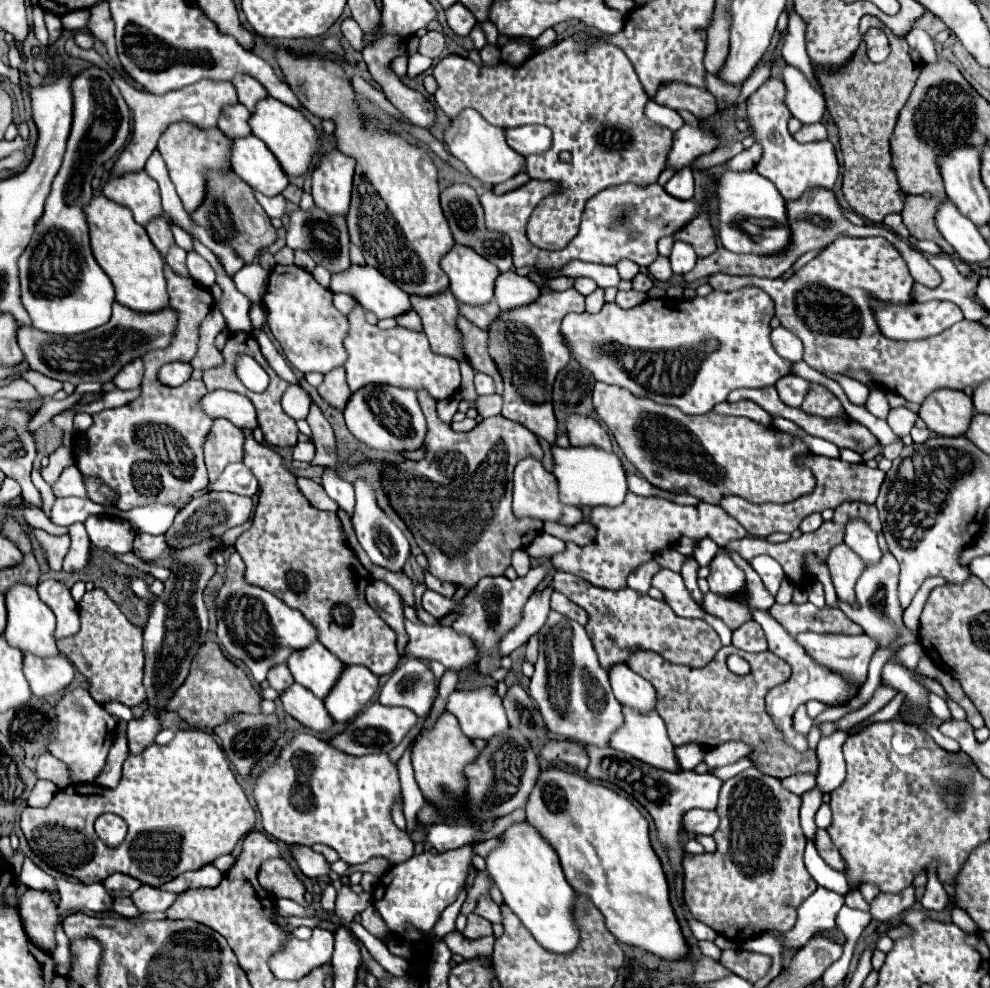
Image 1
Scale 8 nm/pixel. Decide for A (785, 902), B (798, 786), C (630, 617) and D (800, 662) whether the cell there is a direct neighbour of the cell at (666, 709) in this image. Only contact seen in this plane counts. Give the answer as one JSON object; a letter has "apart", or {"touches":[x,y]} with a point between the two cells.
{"A":{"touches":[771,776]},"B":{"touches":[800,773]},"C":{"touches":[671,661]},"D":{"touches":[768,692]}}

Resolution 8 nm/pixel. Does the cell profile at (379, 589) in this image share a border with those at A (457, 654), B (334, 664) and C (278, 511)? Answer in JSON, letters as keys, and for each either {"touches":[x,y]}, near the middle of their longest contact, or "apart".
{"A":{"touches":[407,636]},"B":"apart","C":{"touches":[386,624]}}

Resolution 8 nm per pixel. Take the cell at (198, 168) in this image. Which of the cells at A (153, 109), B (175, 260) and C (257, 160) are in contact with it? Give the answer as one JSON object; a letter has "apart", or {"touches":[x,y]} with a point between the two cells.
{"A":{"touches":[179,121]},"B":"apart","C":{"touches":[229,155]}}

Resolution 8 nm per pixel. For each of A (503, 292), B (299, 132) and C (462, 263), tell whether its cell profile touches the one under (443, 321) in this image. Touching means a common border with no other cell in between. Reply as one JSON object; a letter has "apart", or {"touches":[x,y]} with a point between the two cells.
{"A":"apart","B":"apart","C":{"touches":[453,294]}}

